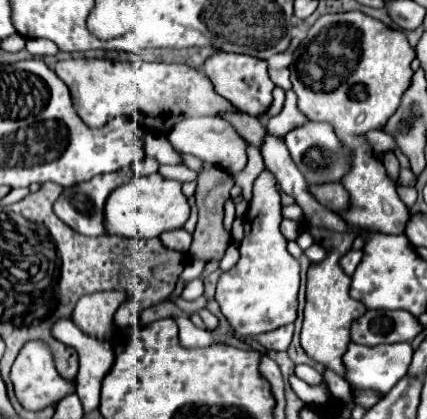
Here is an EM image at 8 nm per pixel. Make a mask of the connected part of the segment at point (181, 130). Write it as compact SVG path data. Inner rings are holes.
M188 117L184 121L178 121L174 129L168 133L168 141L176 151L190 153L206 163L220 165L222 169L228 169L230 173L240 173L246 167L246 141L236 133L236 129L220 119L220 117Z

